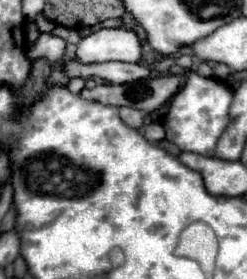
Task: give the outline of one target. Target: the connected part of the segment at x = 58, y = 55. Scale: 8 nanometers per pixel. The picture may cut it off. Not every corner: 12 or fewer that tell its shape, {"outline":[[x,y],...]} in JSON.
{"outline":[[41,34],[27,58],[57,66],[65,58],[65,40]]}

